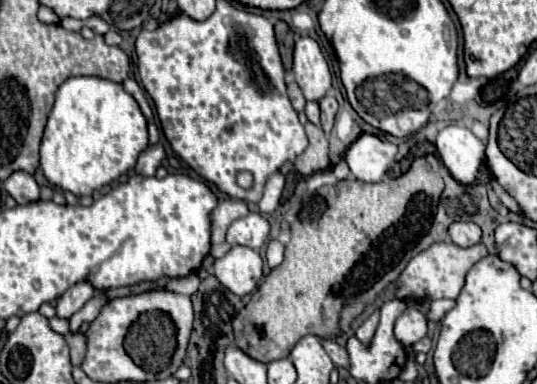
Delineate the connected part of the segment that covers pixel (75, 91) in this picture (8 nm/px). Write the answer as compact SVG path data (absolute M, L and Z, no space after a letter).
M71 77L59 87L41 141L41 169L51 185L61 187L63 191L71 191L77 197L91 195L93 191L113 183L115 179L119 179L119 175L135 167L139 153L145 149L147 121L137 101L123 89L123 85L99 77Z

